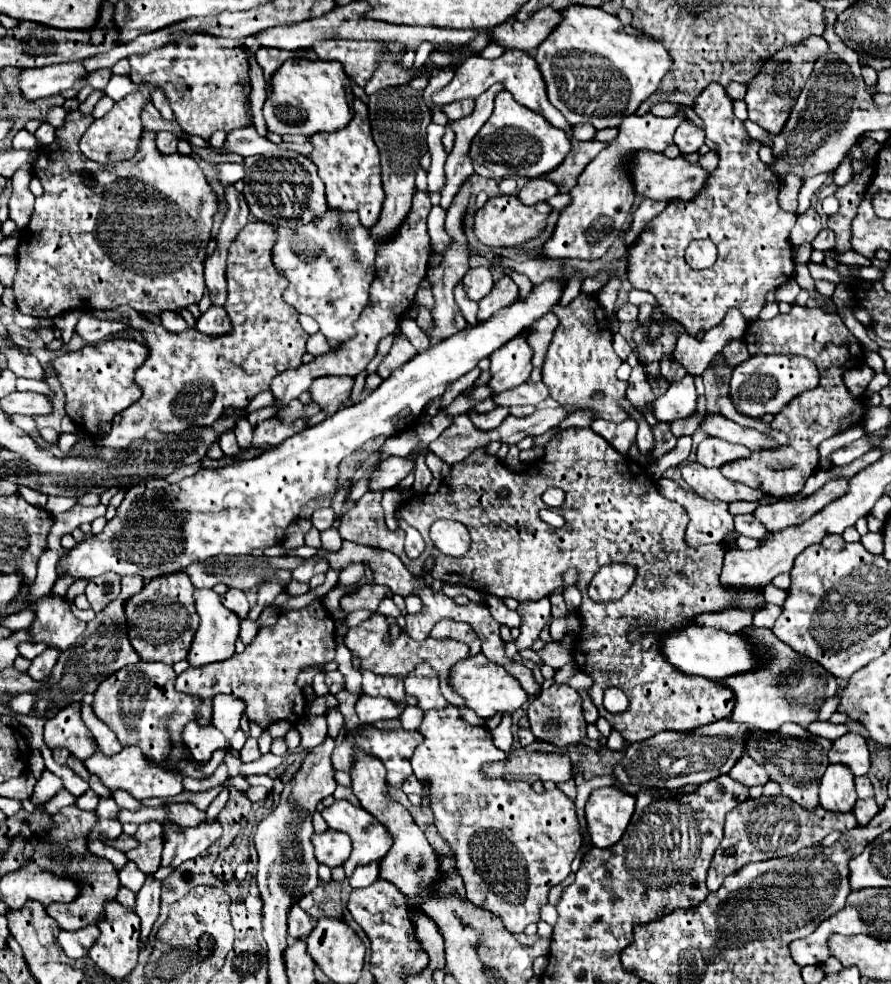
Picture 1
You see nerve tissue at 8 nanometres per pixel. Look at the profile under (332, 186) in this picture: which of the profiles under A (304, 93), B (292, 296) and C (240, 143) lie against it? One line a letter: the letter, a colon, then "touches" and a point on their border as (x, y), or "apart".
A: touches (342, 127)
B: touches (353, 213)
C: touches (312, 146)

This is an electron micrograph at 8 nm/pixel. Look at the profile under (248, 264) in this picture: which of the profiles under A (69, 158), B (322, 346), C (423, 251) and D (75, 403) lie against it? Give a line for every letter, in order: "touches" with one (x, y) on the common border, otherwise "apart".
A: touches (116, 307)
B: touches (305, 343)
C: touches (281, 372)
D: touches (133, 402)

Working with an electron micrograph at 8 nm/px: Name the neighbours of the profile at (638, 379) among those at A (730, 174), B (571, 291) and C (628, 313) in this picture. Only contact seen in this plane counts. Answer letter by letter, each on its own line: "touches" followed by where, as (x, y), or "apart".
A: touches (644, 370)
B: apart
C: apart

